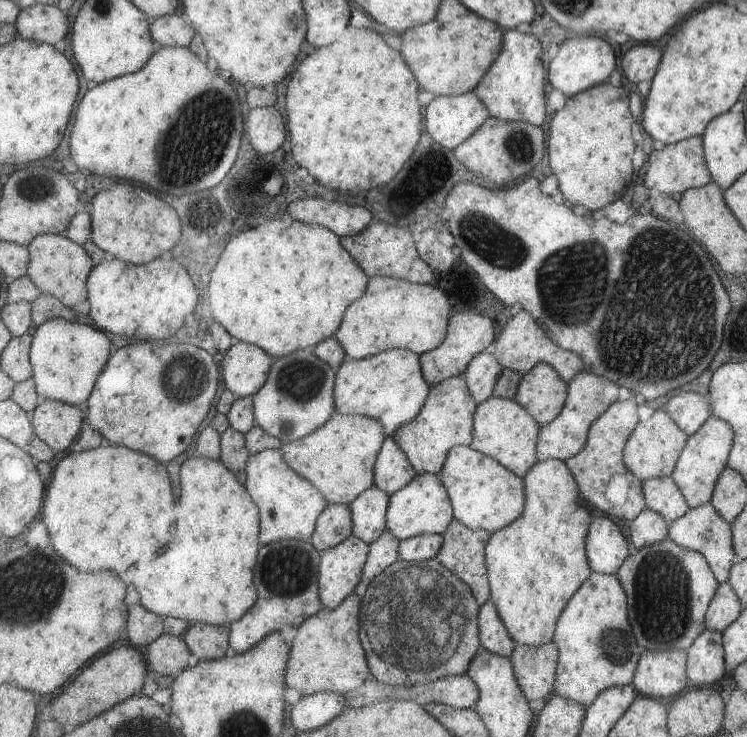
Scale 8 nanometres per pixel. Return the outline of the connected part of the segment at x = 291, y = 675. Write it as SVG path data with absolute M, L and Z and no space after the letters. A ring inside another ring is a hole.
M357 593L350 594L337 609L324 607L297 628L286 674L289 688L295 688L303 696L325 691L346 695L367 682L371 670L367 662L367 653L361 644L361 606L362 597Z

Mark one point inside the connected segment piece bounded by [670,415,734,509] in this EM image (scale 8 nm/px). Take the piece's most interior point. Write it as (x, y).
(699, 464)

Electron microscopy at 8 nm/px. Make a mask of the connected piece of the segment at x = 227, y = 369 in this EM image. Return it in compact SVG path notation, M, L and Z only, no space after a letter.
M237 341L222 362L224 384L238 397L253 397L266 385L275 359L263 347Z

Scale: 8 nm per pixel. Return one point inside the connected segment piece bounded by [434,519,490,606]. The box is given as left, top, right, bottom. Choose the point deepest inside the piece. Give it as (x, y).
(462, 550)

